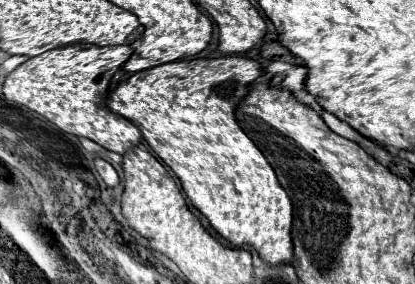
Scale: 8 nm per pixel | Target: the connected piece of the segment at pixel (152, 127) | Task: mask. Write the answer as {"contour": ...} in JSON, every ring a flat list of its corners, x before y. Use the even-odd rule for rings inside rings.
{"contour":[[242,55,182,59,130,75,126,81,118,83,112,93,108,93,106,105,112,113,126,117,140,127,152,151,176,173,192,205,226,241,230,241,234,247,254,247,268,265,286,265,292,259,292,203,286,191,280,187,266,157,234,119,236,105,248,93,248,85,260,75,260,65]]}

